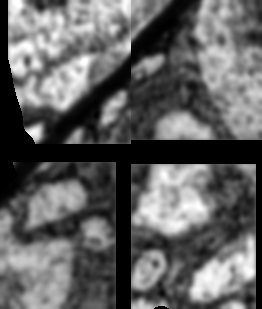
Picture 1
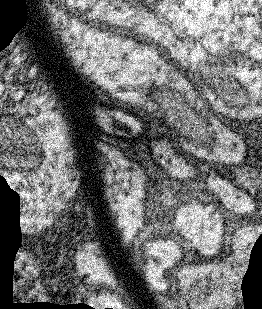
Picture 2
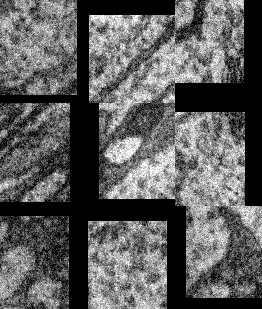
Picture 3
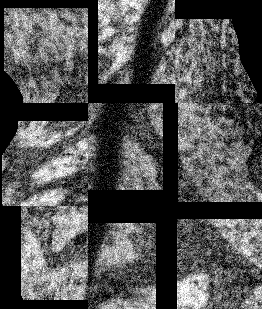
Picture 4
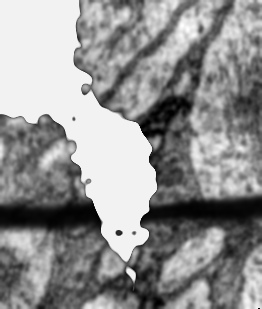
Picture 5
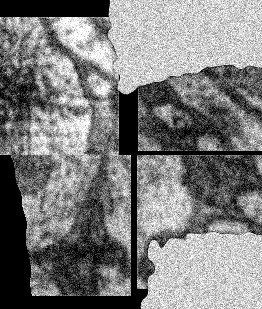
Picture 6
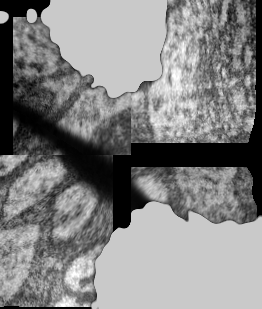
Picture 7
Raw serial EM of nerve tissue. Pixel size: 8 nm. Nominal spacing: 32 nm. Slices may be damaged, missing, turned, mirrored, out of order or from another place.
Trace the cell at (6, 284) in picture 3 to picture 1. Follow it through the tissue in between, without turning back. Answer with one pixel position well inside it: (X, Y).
(58, 201)

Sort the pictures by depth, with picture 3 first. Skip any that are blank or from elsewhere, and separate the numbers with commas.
3, 2, 6, 7, 4, 1, 5

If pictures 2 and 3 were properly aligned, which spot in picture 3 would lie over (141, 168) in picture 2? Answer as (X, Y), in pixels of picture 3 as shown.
(113, 189)

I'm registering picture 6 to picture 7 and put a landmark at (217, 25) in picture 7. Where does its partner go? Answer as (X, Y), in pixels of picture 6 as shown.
(14, 53)

